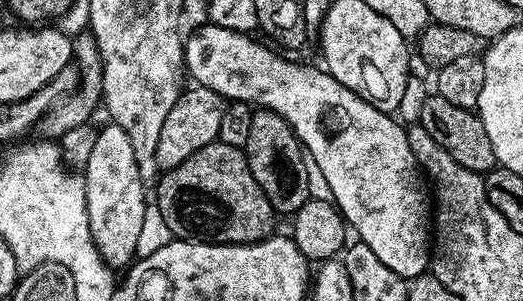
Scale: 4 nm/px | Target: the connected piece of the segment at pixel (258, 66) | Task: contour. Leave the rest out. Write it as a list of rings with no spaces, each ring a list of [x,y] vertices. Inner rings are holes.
[[[211,23],[201,26],[183,42],[187,76],[189,73],[197,86],[209,88],[229,102],[243,101],[282,115],[282,119],[286,119],[295,131],[315,172],[317,169],[321,179],[328,184],[331,200],[344,216],[351,232],[360,236],[357,237],[359,244],[370,247],[370,251],[374,251],[374,255],[378,255],[394,275],[405,279],[425,276],[430,265],[430,222],[434,209],[422,170],[416,164],[416,156],[410,147],[408,129],[393,114],[376,110],[323,68],[283,61],[275,53],[275,48],[267,49],[252,39],[249,34],[235,33]]]

